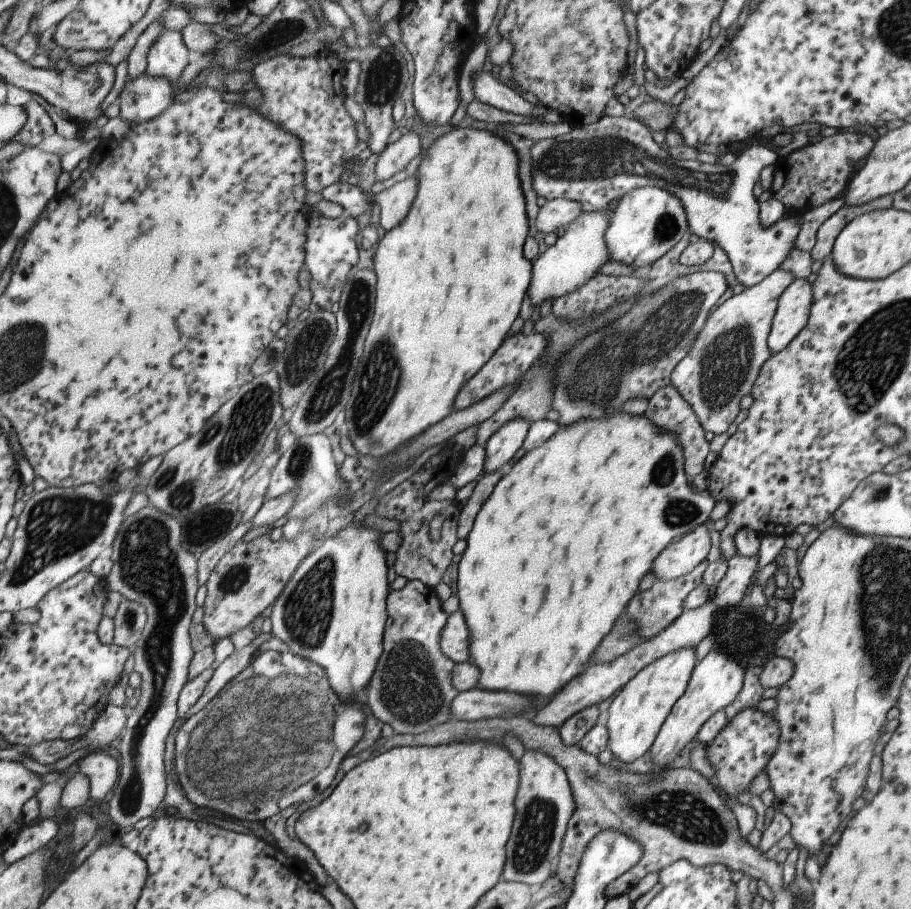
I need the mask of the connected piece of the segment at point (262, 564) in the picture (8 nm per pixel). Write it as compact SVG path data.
M316 528L304 534L300 532L292 541L282 537L273 542L266 535L258 536L252 542L240 541L222 556L208 577L207 597L203 605L204 628L215 643L252 624L280 597L298 566L314 550L314 530Z

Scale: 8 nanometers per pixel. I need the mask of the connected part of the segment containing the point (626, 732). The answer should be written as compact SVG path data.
M686 646L674 650L642 668L620 692L616 693L616 698L608 708L606 722L609 734L607 748L610 748L613 754L613 762L622 761L630 764L651 749L670 710L686 692L696 662L696 647Z

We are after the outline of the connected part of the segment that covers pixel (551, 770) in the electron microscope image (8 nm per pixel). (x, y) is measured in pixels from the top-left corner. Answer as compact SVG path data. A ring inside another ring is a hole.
M526 750L520 764L520 788L514 800L516 816L506 847L503 881L528 884L533 889L544 884L553 872L558 851L566 834L570 816L574 814L574 795L566 770L555 758L540 750Z

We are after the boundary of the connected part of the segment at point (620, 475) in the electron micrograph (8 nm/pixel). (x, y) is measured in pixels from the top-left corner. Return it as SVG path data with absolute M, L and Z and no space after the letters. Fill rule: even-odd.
M620 410L604 419L583 419L568 427L560 426L546 443L528 451L495 486L492 495L475 519L459 562L456 595L460 599L459 609L464 614L466 626L470 630L469 662L480 670L480 678L475 688L526 694L534 696L534 700L540 704L550 702L592 662L590 658L594 650L598 648L602 638L614 628L618 616L638 593L642 578L651 572L656 558L661 556L674 538L684 536L710 520L715 504L714 498L707 490L700 491L691 485L691 480L685 472L684 456L681 445L677 444L677 437L673 433L656 429L644 415L628 415Z

